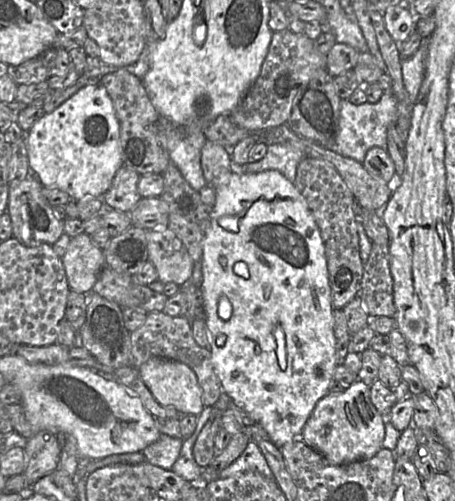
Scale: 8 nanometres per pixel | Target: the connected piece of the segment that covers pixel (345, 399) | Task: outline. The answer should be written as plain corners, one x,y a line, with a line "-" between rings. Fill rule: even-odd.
360,379
342,393
328,393
316,404
312,414
305,423
301,439
306,445
315,449
333,465
344,465
374,457
383,448
386,417
381,415
370,400
370,385

